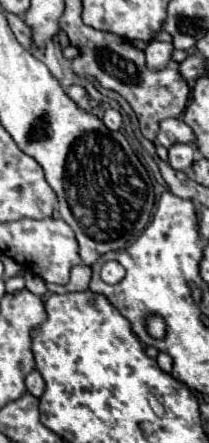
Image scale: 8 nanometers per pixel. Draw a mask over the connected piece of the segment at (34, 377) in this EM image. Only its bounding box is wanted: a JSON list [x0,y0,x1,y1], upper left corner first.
[25,370,45,398]

